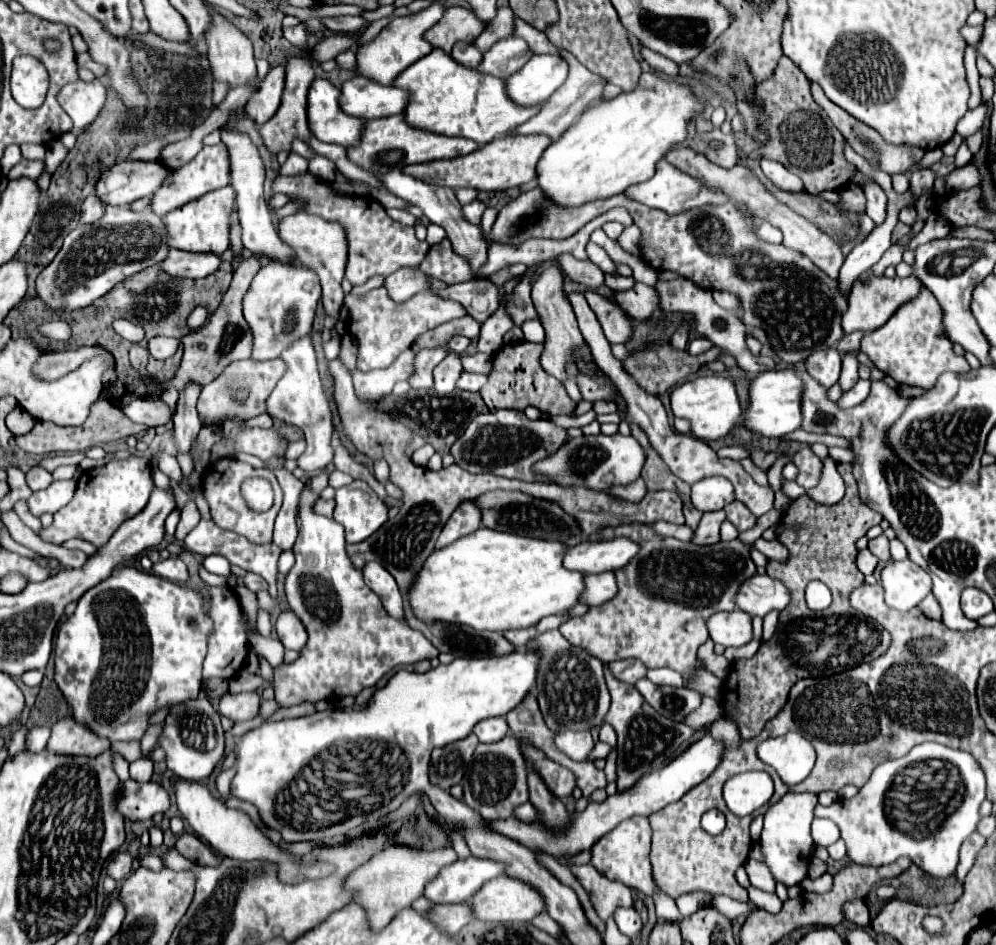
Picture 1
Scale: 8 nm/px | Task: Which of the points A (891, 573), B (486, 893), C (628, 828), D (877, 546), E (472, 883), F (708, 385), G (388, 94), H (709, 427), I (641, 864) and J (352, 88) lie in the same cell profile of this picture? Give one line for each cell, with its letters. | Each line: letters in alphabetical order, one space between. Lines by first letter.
A
B
C I
D
E
F H
G J

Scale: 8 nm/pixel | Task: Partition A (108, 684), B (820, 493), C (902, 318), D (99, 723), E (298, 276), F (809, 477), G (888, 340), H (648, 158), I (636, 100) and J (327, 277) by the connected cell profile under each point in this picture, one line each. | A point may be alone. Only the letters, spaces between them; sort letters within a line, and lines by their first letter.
A D
B
C G
E
F
H I
J

